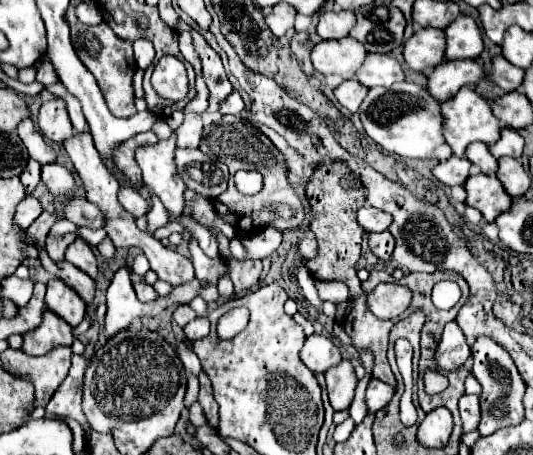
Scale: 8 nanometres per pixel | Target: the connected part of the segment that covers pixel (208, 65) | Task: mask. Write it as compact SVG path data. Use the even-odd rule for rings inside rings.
M190 28L190 34L192 34L192 44L194 44L194 50L200 58L200 64L202 64L202 76L204 76L204 82L210 90L210 102L212 104L218 104L222 102L230 92L232 92L232 84L224 72L224 66L222 66L222 60L220 56L210 48L210 44L202 38L202 34L194 28Z

